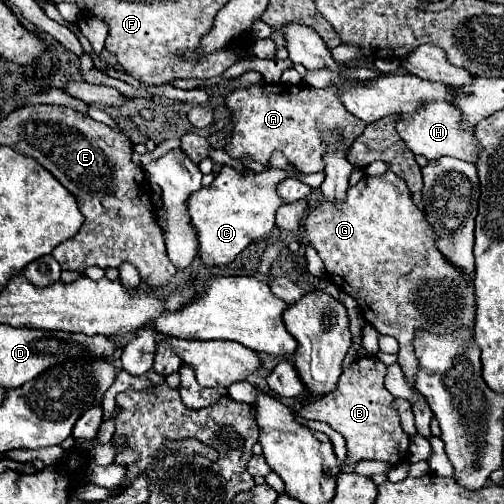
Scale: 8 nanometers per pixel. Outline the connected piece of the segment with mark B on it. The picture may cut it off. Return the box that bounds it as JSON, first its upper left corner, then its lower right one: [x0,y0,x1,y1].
[299,357,409,473]

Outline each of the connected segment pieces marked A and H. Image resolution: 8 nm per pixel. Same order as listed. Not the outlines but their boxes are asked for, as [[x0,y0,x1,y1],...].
[[225,83,365,173],[397,103,481,163]]

